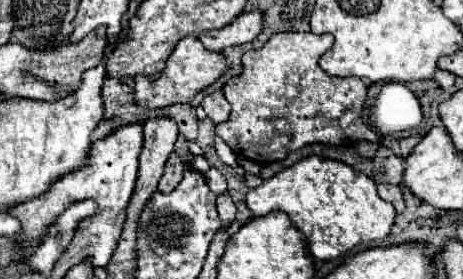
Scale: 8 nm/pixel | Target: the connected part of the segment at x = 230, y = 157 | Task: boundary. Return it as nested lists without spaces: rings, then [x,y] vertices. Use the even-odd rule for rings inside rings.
[[[215,137],[215,149],[223,163],[231,166],[239,176],[245,175],[245,170],[237,163],[237,155],[224,143],[220,137]]]

